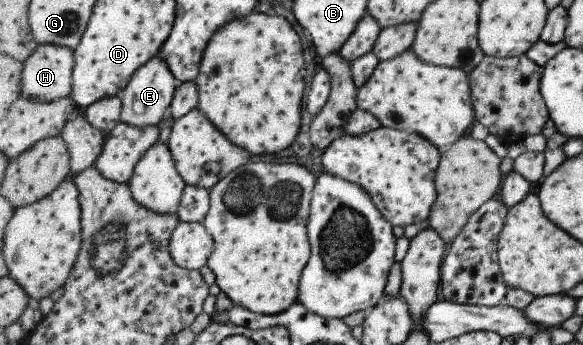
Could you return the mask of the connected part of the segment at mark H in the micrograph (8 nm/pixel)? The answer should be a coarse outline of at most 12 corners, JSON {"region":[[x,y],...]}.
{"region":[[38,44],[24,63],[22,96],[70,97],[71,48]]}

